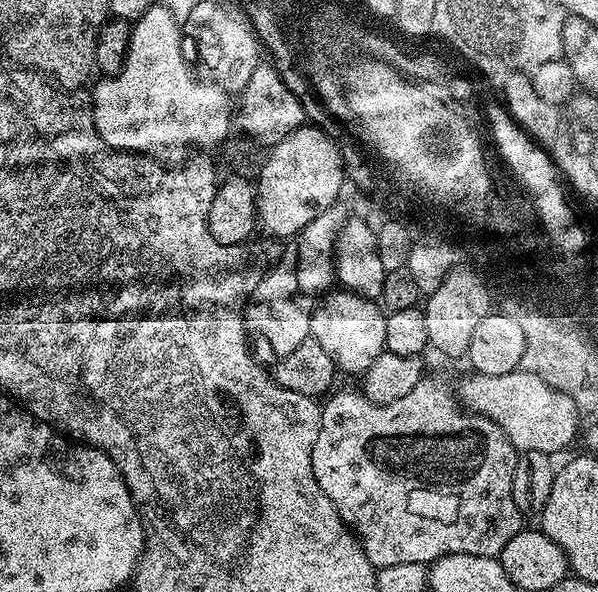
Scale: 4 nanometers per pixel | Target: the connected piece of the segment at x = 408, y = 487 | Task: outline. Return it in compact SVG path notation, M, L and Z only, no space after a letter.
M432 375L425 376L424 380L418 383L418 387L414 387L414 391L409 391L395 403L386 403L385 405L379 405L366 399L363 392L360 391L335 393L333 392L323 402L320 411L318 439L314 439L314 451L312 452L314 479L318 479L318 487L322 487L326 499L330 499L330 503L334 503L338 515L355 533L356 540L366 551L366 559L370 559L370 563L376 569L394 567L396 563L428 565L451 553L499 558L502 547L506 547L506 543L510 543L510 539L514 539L514 535L518 535L518 531L525 528L526 518L518 511L518 507L514 507L514 491L512 490L518 450L512 446L510 439L502 431L502 427L495 425L489 417L469 413L460 404L457 394L453 390L451 393L442 382L435 381Z

